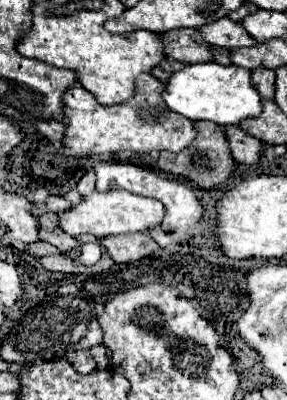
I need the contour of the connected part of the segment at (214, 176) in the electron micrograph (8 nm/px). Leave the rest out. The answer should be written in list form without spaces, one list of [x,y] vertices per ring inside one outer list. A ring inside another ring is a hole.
[[[195,122],[195,132],[197,132],[195,140],[185,150],[181,150],[179,154],[161,152],[157,164],[163,172],[175,174],[175,176],[185,176],[199,188],[213,188],[229,178],[235,162],[229,154],[229,144],[225,142],[225,134],[221,134],[221,126],[217,126],[215,122]]]

